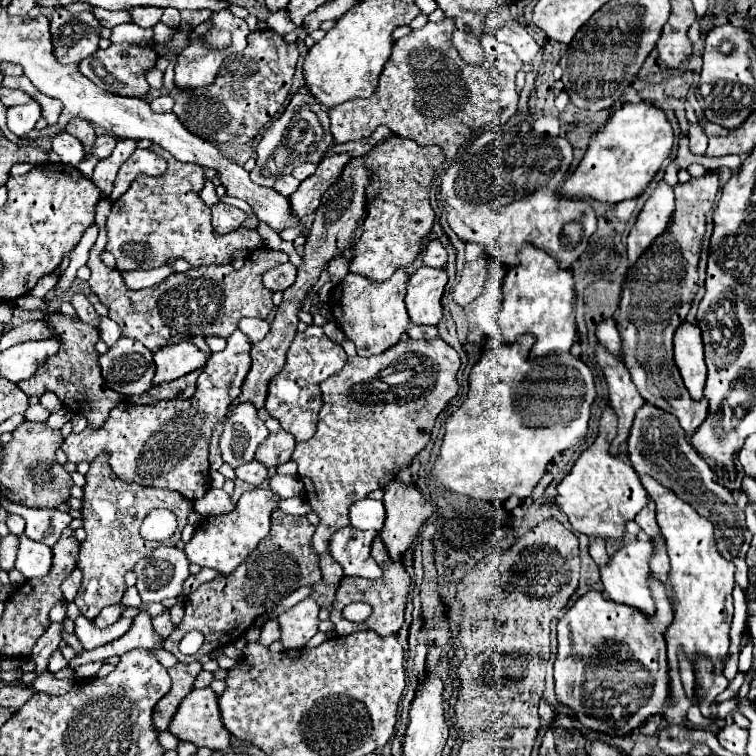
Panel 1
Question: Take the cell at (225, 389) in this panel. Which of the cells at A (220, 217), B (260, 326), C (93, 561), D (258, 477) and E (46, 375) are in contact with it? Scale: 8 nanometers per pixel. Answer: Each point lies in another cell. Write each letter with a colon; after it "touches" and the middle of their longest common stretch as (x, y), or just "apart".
A: apart
B: touches (245, 334)
C: touches (137, 483)
D: apart
E: touches (106, 418)

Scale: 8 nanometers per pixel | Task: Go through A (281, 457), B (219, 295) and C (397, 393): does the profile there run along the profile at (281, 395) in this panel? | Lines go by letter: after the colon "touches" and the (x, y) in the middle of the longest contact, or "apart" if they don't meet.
A: touches (289, 434)
B: apart
C: touches (322, 401)

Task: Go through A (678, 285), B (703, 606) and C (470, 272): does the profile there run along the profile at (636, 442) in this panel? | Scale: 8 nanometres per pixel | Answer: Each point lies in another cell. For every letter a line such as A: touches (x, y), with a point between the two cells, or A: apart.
A: touches (671, 414)
B: touches (699, 514)
C: apart

